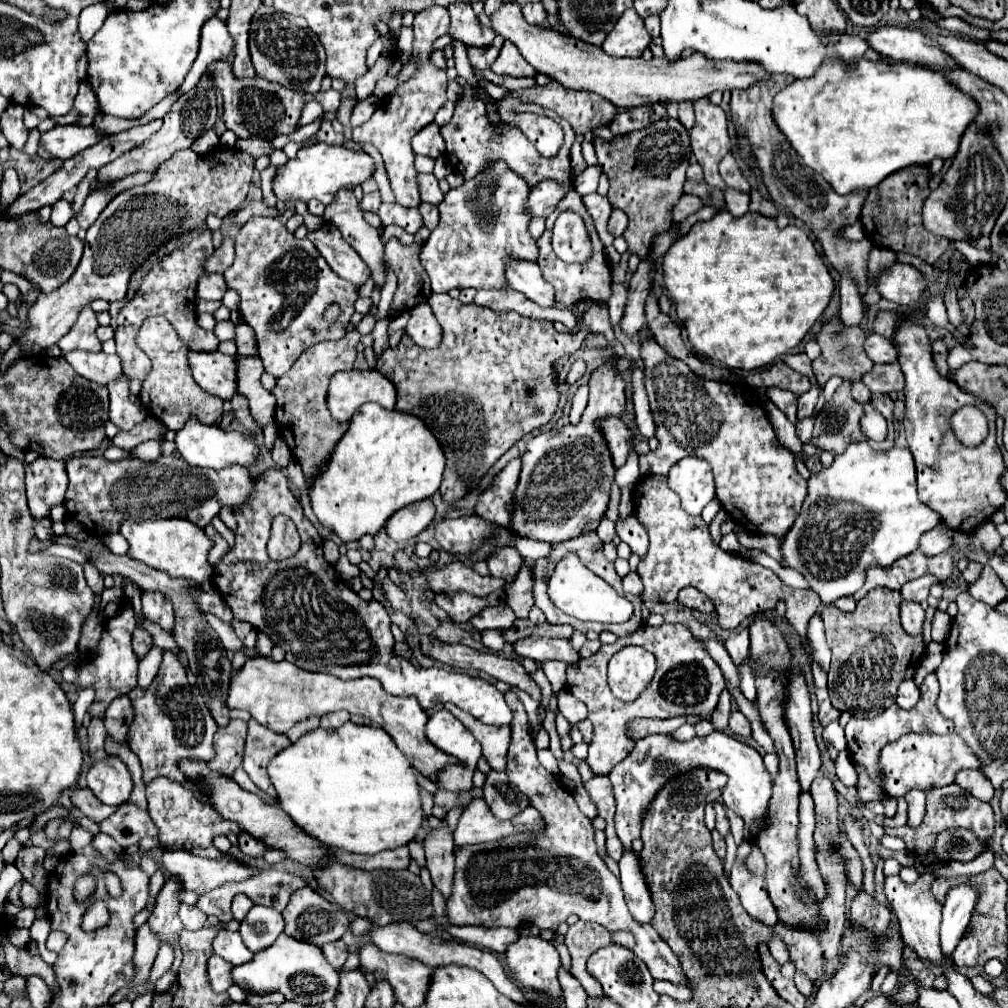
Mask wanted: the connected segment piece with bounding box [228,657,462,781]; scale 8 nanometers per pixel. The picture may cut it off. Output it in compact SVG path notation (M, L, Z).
M252 657L246 661L242 671L232 675L230 693L228 693L228 707L230 709L246 709L260 725L276 731L286 733L292 725L316 715L324 717L332 711L348 711L362 717L368 717L374 725L380 725L390 733L396 741L398 749L402 749L412 765L430 781L438 779L438 773L448 765L462 765L456 757L442 753L434 747L424 733L424 725L428 721L426 711L418 705L416 697L392 697L384 693L380 681L372 677L360 677L342 681L338 677L326 673L310 673L298 669L288 661L272 661L270 657Z

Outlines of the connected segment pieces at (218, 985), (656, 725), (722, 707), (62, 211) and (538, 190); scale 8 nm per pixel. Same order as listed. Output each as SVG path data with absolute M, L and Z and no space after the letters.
M216 955L210 957L210 961L208 961L208 978L214 992L226 992L230 985L234 985L232 975L230 975L232 969L234 967L228 961L224 961L222 957L216 957Z
M678 717L678 719L651 719L642 718L635 719L627 725L627 731L629 735L634 739L634 742L651 734L670 734L670 732L676 731L680 725L684 723L690 723L690 725L696 725L698 721L702 721L704 717Z
M724 689L720 695L720 701L712 713L710 723L714 725L716 731L724 731L728 727L728 717L730 717L730 693Z
M60 199L60 201L52 207L52 217L50 217L50 221L52 221L52 225L56 225L56 227L64 227L70 219L72 219L72 207L70 207L68 201Z
M542 181L532 189L532 197L528 197L528 213L532 217L548 217L564 195L564 185L558 181Z

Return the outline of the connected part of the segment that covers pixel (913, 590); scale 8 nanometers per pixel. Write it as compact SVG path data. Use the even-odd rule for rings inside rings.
M922 575L914 581L910 581L908 585L904 585L904 589L900 591L902 593L902 599L906 601L916 601L916 603L922 603L926 601L928 593L930 593L930 587L938 583L938 579L934 575Z

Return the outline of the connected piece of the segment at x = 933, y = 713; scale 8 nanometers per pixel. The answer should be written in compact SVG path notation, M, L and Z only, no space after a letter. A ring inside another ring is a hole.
M928 675L922 683L922 697L918 701L918 705L910 711L904 711L900 709L897 704L893 704L887 708L884 713L876 715L874 719L856 719L852 717L850 723L846 725L846 741L848 741L848 751L850 751L850 757L854 763L862 765L866 775L876 783L880 785L884 781L884 773L880 771L880 765L878 765L878 757L880 757L880 751L884 745L896 741L898 737L906 735L906 733L938 733L938 735L948 735L954 731L954 725L950 719L946 719L938 707L936 707L936 699L938 699L938 693L940 693L940 685L938 685L938 679L936 675Z

